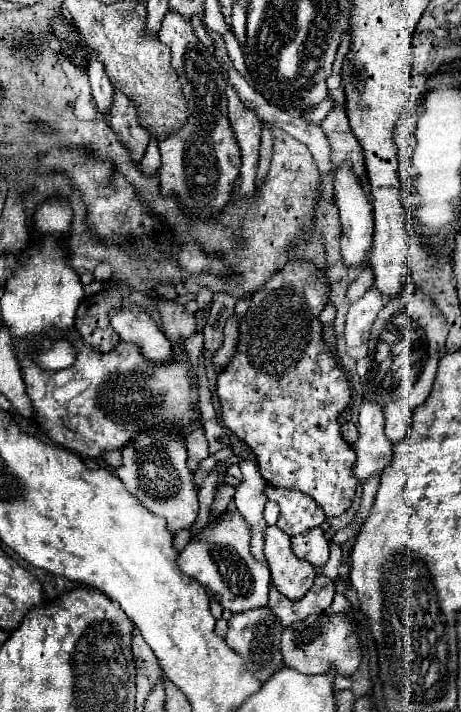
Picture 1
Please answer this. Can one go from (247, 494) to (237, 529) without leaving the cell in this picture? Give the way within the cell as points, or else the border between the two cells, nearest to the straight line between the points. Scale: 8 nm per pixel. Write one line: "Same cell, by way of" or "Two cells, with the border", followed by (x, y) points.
Two cells, with the border (238, 512), (249, 524), (251, 555), (255, 561), (266, 564)

